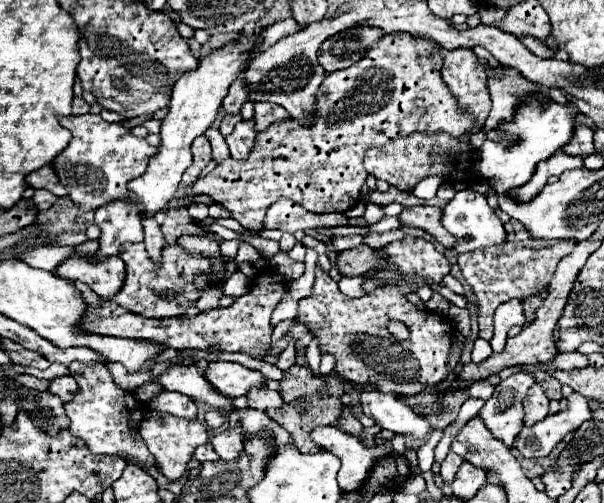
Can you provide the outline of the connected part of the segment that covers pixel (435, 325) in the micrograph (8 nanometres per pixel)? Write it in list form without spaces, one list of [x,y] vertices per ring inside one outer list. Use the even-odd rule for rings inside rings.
[[[316,266],[316,280],[312,294],[298,302],[298,318],[310,334],[318,340],[322,354],[336,358],[334,372],[348,382],[378,392],[394,392],[400,396],[414,396],[428,384],[438,384],[446,378],[450,332],[446,318],[416,310],[398,284],[382,284],[362,298],[348,298],[340,292],[338,282]],[[388,320],[402,320],[410,328],[408,340],[396,340],[386,330]]]

